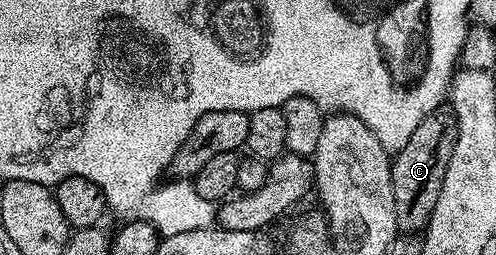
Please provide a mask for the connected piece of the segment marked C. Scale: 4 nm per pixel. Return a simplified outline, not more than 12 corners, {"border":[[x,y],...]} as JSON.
{"border":[[455,113],[415,126],[392,157],[402,233],[428,226],[457,145]]}

